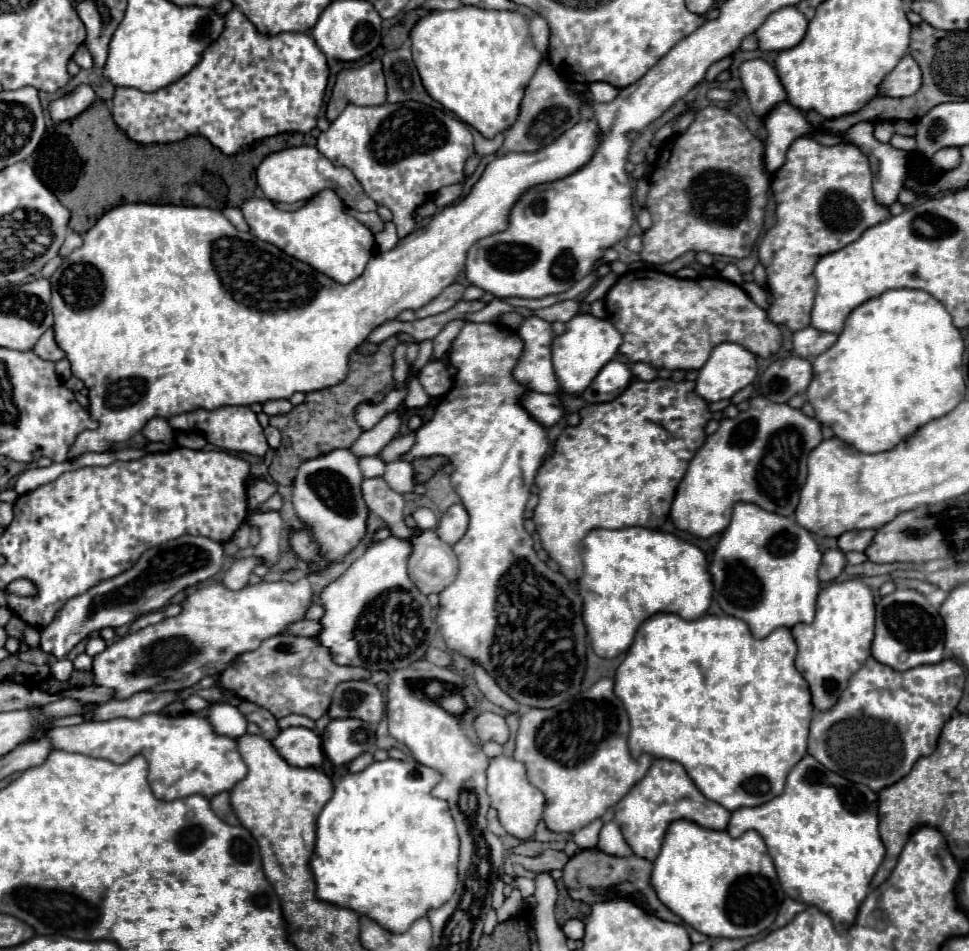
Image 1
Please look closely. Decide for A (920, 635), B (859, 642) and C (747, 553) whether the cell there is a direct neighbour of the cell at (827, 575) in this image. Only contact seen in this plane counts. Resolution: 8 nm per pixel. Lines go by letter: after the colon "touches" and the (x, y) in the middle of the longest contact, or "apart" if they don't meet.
A: apart
B: touches (832, 581)
C: touches (818, 569)

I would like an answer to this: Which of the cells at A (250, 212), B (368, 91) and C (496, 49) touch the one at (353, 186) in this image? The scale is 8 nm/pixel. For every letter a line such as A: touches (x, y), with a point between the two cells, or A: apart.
A: touches (333, 191)
B: apart
C: apart

